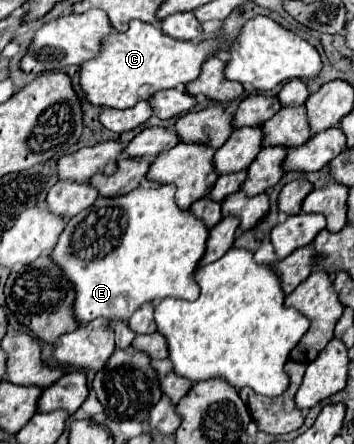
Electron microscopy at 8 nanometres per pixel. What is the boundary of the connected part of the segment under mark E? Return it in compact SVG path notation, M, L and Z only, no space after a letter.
M162 184L116 198L98 196L88 210L68 220L50 256L74 282L74 314L80 324L98 316L128 320L148 300L198 298L194 272L210 230L190 210L178 208L174 190L174 184Z

